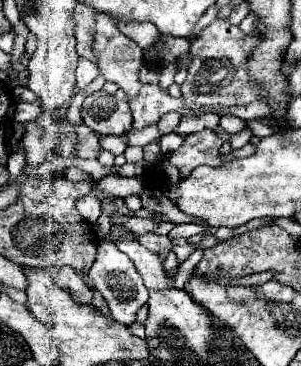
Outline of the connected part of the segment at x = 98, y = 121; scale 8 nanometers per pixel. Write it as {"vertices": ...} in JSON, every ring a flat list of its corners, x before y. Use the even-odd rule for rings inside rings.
{"vertices":[[98,91,88,95,82,107,82,117,98,135,122,135,132,129,130,105,126,99,120,99,118,93,110,95,106,91]]}

